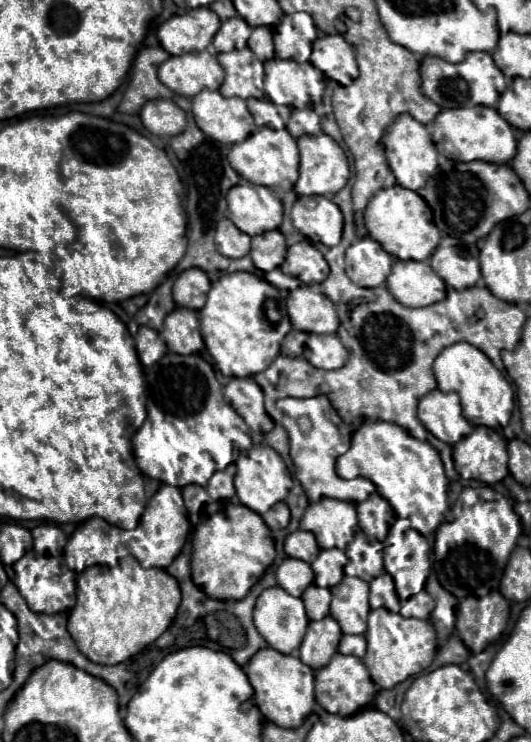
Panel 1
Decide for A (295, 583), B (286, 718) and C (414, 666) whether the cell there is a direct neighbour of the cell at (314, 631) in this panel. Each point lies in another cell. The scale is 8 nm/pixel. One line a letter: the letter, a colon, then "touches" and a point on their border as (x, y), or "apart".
A: apart
B: touches (305, 664)
C: apart

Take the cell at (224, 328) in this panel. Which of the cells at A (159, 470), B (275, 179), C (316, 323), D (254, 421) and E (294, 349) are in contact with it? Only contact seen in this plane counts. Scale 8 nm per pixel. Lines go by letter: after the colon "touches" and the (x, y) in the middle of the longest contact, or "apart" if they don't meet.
A: touches (212, 365)
B: apart
C: touches (287, 311)
D: touches (240, 377)
E: touches (282, 340)

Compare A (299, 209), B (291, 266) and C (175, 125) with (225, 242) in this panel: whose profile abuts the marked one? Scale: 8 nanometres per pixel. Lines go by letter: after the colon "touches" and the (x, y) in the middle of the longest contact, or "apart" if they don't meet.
A: apart
B: apart
C: apart

